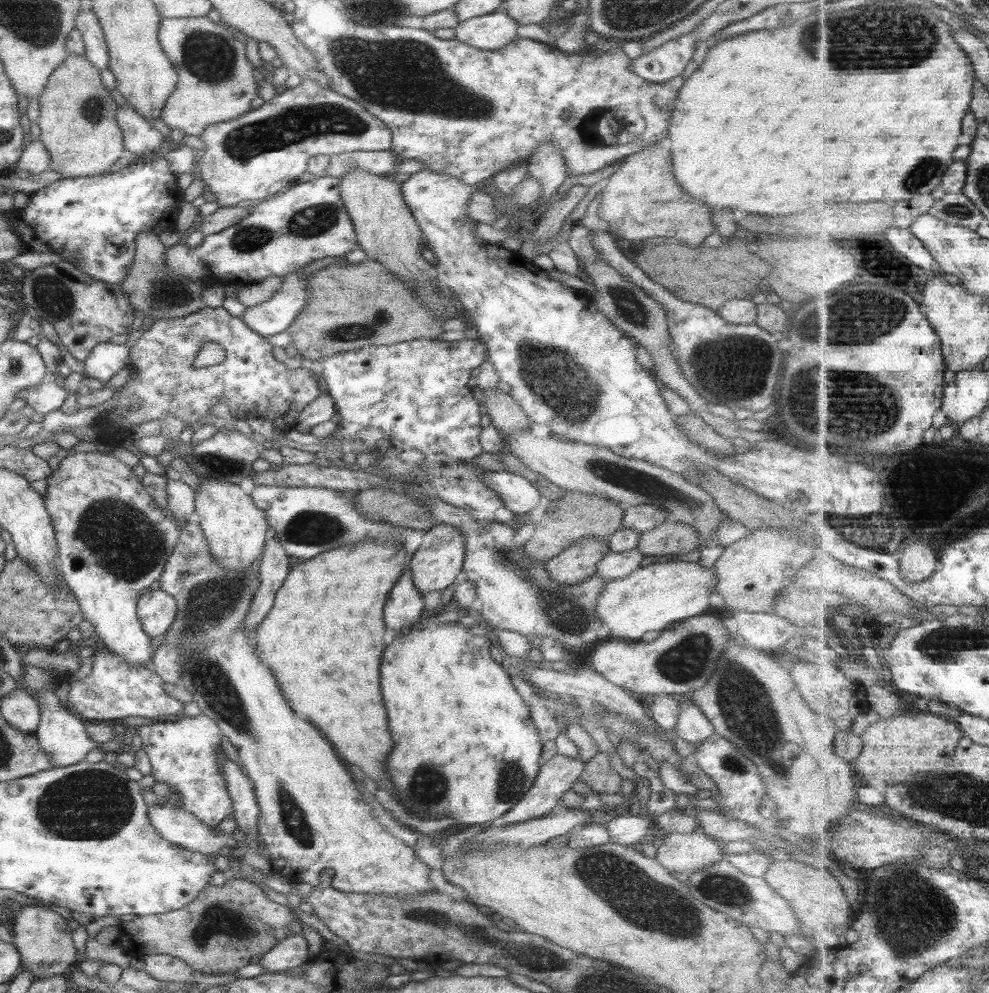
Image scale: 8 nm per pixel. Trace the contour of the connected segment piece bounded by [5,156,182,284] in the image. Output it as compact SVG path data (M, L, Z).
M162 157L156 159L142 159L131 162L128 166L117 170L112 173L105 173L104 175L77 177L77 178L61 178L47 184L46 187L39 188L35 192L28 195L28 200L25 206L21 209L11 209L6 213L7 224L12 230L19 235L19 241L21 241L20 252L49 252L53 255L57 255L59 260L65 260L60 257L60 254L69 254L72 256L73 265L78 268L79 272L90 276L93 280L100 280L105 284L119 284L122 282L123 277L126 275L127 269L131 264L131 259L134 255L134 241L137 235L141 233L151 233L159 235L165 230L174 231L174 222L177 218L178 208L182 201L182 191L176 184L176 176L170 171L168 162Z

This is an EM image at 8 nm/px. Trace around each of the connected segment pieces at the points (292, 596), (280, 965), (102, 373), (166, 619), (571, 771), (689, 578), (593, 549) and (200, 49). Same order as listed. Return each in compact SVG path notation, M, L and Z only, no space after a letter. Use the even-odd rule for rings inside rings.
M389 538L386 541L363 539L355 544L320 552L288 571L279 592L275 592L273 606L250 636L259 660L271 668L293 712L301 720L307 720L319 728L336 754L349 764L357 764L361 772L365 772L365 776L369 776L377 788L383 790L391 788L383 774L383 762L385 754L391 750L391 740L377 684L384 646L381 636L385 632L381 612L391 586L397 583L407 568L404 545Z
M289 936L265 952L258 964L265 973L283 973L306 963L308 954L307 942L301 936Z
M103 342L96 344L83 360L83 376L94 386L106 383L115 372L127 365L127 345Z
M159 589L139 595L136 615L148 637L163 635L176 615L176 602Z
M559 754L553 755L548 761L540 765L534 781L523 793L523 796L505 814L495 817L495 820L489 822L487 826L497 828L547 816L553 811L555 805L558 804L558 800L562 797L562 794L570 790L571 784L578 780L578 774L581 772L584 763L580 760L567 758Z
M666 561L637 567L629 575L605 582L595 599L595 616L609 630L608 638L637 641L645 632L661 632L679 621L701 615L715 588L711 568L686 561Z
M584 538L545 561L544 569L551 581L559 586L579 585L595 573L597 561L608 552L607 540Z
M207 17L160 20L157 30L157 42L171 61L175 69L177 80L175 89L165 101L159 119L170 130L179 130L187 136L200 136L203 129L210 124L227 122L239 118L251 111L251 100L257 97L257 83L254 77L253 64L245 58L245 43L233 40L224 26L213 24Z

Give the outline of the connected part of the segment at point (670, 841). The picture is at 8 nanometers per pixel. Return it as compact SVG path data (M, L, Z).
M701 829L693 832L659 832L665 836L655 846L654 859L670 874L693 874L721 860L717 842L705 836Z

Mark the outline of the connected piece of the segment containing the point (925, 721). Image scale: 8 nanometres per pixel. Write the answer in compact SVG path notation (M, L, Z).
M901 714L895 718L888 718L887 721L876 720L867 727L862 736L857 736L852 728L847 731L841 730L835 738L835 752L839 752L839 756L851 764L857 759L857 764L853 765L857 766L857 772L861 776L877 778L893 786L897 782L909 782L920 773L939 771L949 766L964 736L964 731L957 722L945 720L937 714Z

